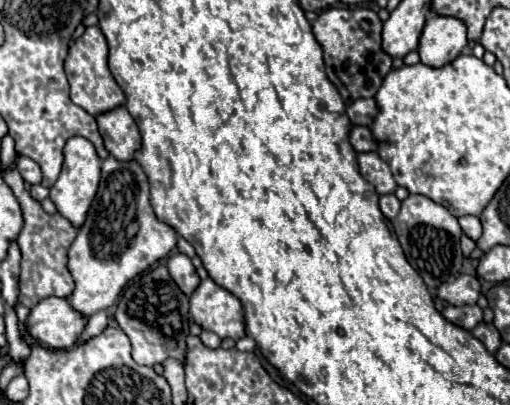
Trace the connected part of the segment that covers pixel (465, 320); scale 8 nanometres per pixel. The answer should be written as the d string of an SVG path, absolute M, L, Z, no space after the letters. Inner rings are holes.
M476 304L474 306L460 306L460 308L458 306L446 306L442 310L442 316L448 322L452 322L464 330L472 330L476 324L482 322L482 310Z

